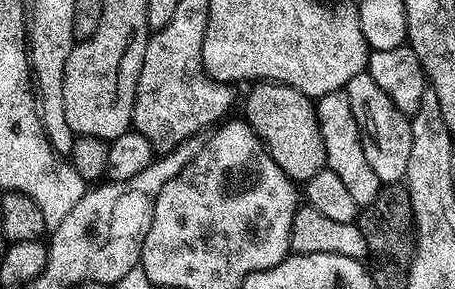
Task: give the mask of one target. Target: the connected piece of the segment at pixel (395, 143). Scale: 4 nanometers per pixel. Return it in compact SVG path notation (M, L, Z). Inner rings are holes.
M367 73L358 77L350 77L346 88L350 97L350 109L354 109L354 117L360 126L362 149L366 149L366 161L370 161L370 169L378 173L381 184L401 182L407 176L410 165L410 141L412 140L412 124L409 116L403 115L378 89L378 81Z

